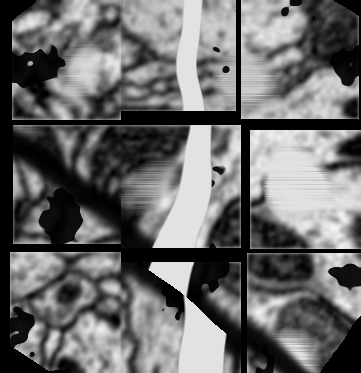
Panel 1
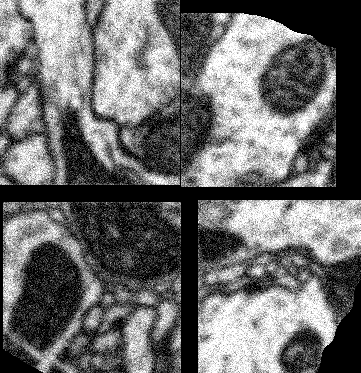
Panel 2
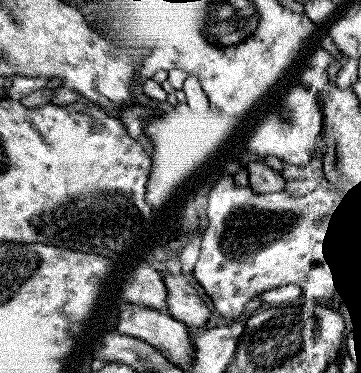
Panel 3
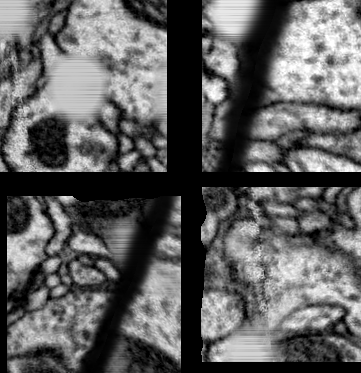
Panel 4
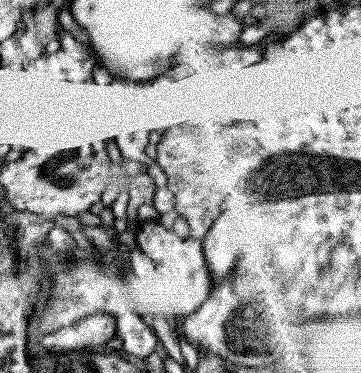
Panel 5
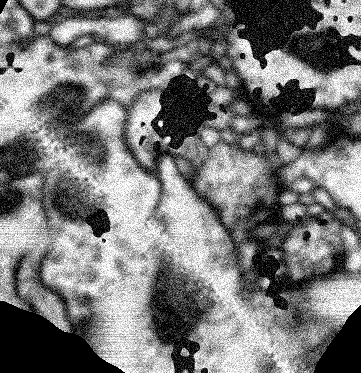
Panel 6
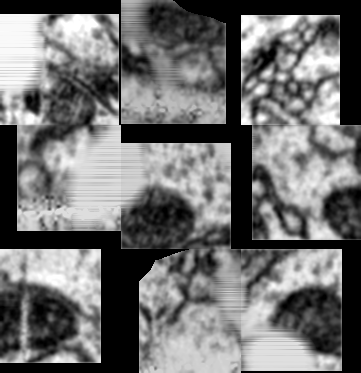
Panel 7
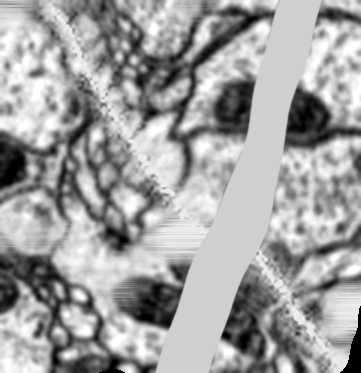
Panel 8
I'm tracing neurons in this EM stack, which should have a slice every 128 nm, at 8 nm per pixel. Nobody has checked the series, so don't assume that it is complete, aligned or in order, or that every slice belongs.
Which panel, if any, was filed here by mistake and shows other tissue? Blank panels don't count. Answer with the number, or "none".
none

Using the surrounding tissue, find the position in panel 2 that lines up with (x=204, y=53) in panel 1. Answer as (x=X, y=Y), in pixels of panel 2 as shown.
(x=244, y=311)

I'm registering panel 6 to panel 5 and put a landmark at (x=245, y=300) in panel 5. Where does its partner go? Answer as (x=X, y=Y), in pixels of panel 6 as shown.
(x=106, y=152)

